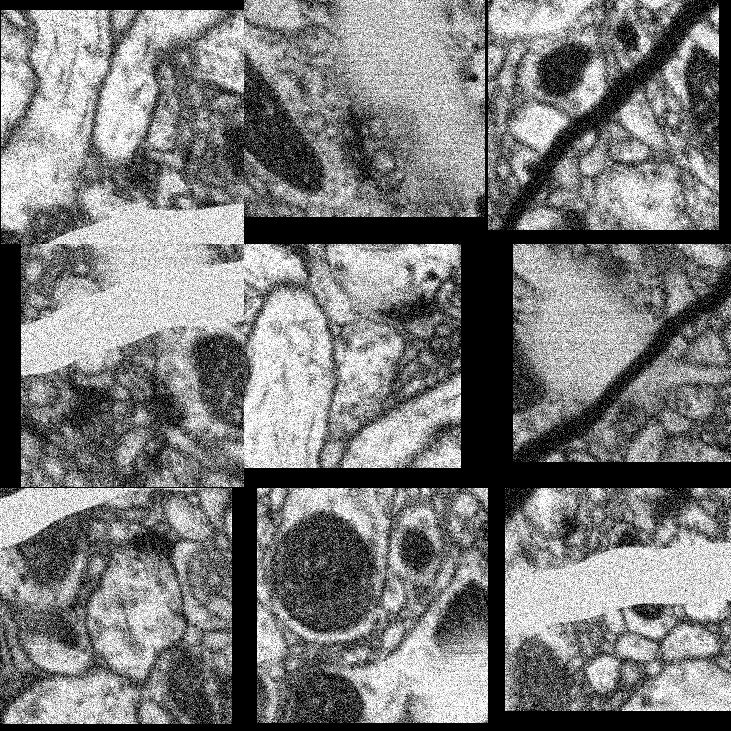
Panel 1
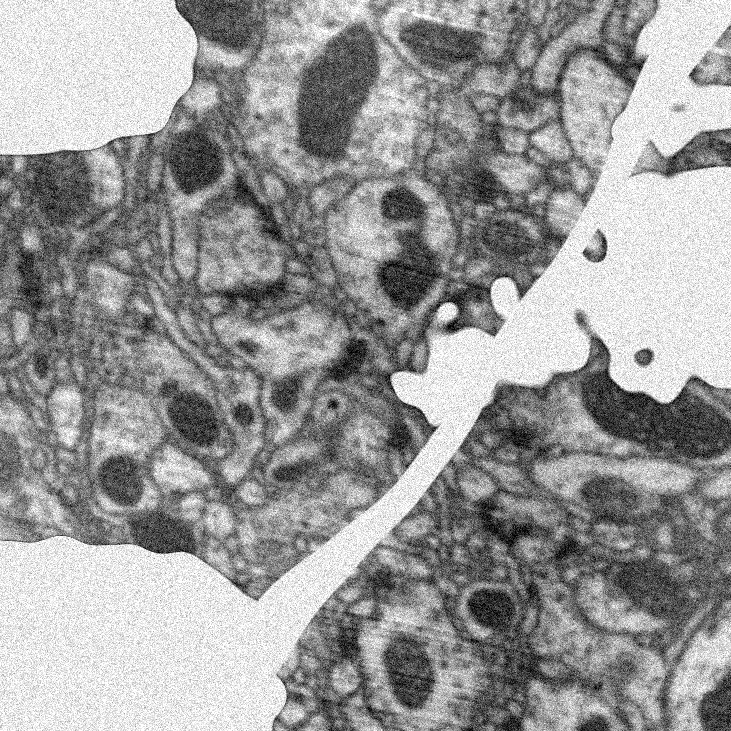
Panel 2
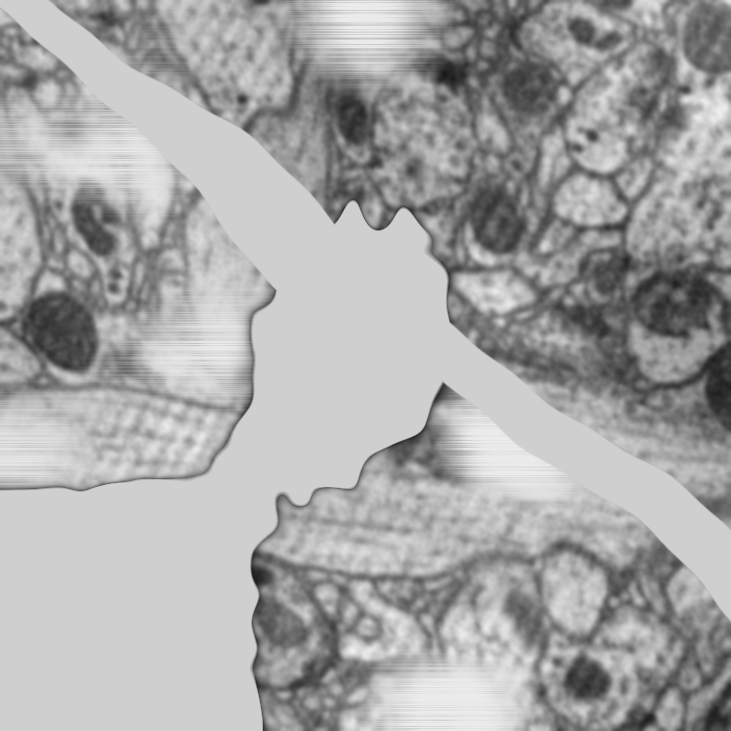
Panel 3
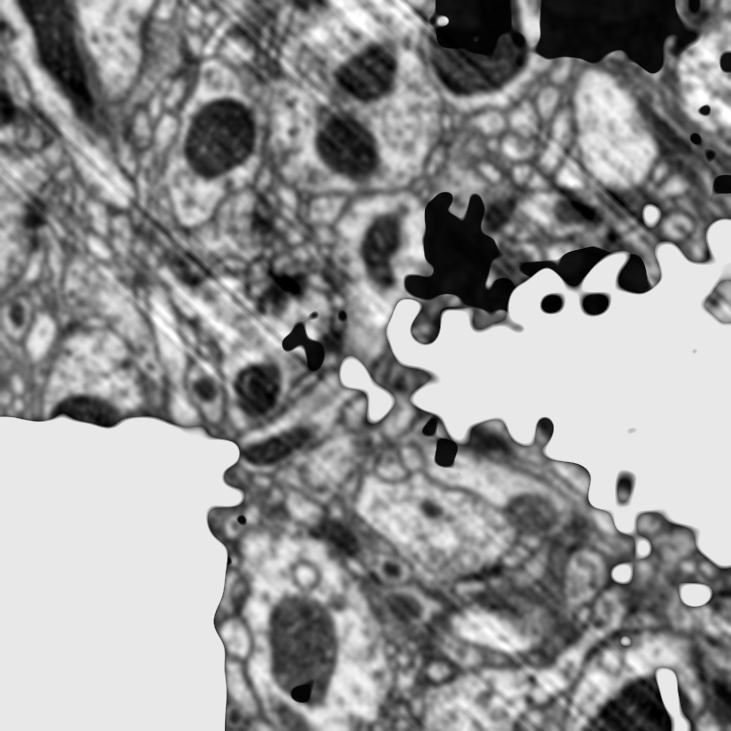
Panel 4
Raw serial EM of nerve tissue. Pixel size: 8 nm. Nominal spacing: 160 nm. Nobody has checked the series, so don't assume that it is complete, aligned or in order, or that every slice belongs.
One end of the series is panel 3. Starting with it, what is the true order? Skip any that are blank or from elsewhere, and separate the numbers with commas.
3, 1, 2, 4

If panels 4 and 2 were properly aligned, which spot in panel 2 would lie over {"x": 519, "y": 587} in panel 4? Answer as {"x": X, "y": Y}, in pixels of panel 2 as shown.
{"x": 610, "y": 571}

